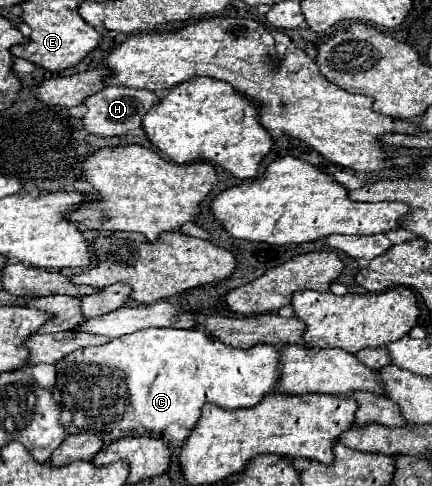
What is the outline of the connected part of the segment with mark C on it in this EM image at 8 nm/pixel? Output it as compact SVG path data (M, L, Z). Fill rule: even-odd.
M141 329L117 337L105 345L83 347L55 363L55 399L61 407L73 413L73 425L89 431L107 443L113 441L113 429L131 433L137 429L159 433L171 423L191 429L205 403L215 403L225 409L251 407L277 387L279 379L279 353L273 345L253 345L253 349L237 349L221 343L219 339L197 329Z

